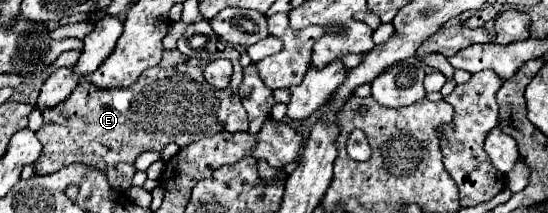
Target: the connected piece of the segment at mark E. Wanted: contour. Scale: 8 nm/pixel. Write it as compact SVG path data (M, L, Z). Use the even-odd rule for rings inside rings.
M226 46L218 58L228 58L234 64L234 78L226 88L214 88L204 80L208 60L186 58L178 50L164 52L162 62L156 68L148 68L132 88L98 90L88 82L80 82L64 104L42 112L44 124L36 136L44 148L32 164L34 174L52 174L68 164L80 162L90 168L100 168L114 190L128 190L136 172L134 160L142 152L160 152L170 142L184 148L222 130L246 132L248 116L238 96L242 82L240 52Z

